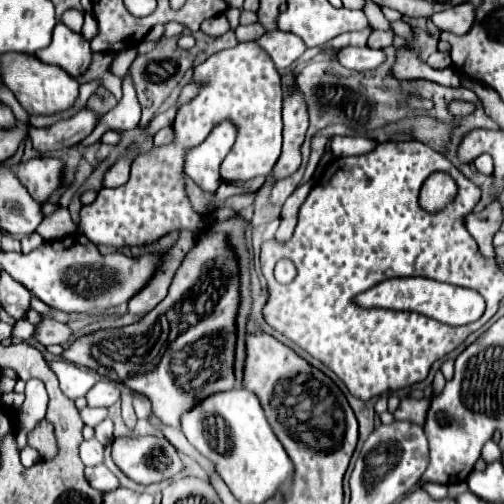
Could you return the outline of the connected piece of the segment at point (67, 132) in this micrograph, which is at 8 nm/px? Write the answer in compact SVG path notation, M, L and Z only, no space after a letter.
M85 108L69 120L55 122L47 128L31 128L29 138L39 154L47 154L49 150L57 152L79 144L85 136L93 132L93 128L95 128L95 112Z

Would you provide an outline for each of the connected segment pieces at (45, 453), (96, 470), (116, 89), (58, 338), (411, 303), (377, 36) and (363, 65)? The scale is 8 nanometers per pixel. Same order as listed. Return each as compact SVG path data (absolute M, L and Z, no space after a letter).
M41 420L27 436L27 444L35 450L39 450L41 458L53 458L57 454L57 444L55 444L55 434L53 434L53 424L47 420Z
M97 464L97 466L87 466L85 468L85 478L89 480L89 484L99 490L99 492L109 492L113 488L119 486L119 480L111 474L111 470L105 464Z
M103 52L103 54L93 54L93 60L91 60L89 68L87 68L81 76L77 76L75 80L77 80L79 84L99 80L99 84L105 86L105 88L119 100L119 98L121 98L121 78L111 72L113 58L115 58L115 56L113 56L113 54L107 54L107 52Z
M45 318L35 326L35 340L41 342L43 346L49 344L61 344L65 346L71 340L73 332L67 328L67 324L61 324L53 318Z
M397 278L397 280L385 280L377 286L373 286L373 290L367 290L363 294L357 296L355 300L359 304L359 308L391 308L391 310L403 310L403 312L417 312L417 314L425 314L429 318L435 318L439 322L451 324L451 326L463 326L469 322L475 322L483 310L485 310L485 302L483 298L467 288L459 288L459 286L451 286L451 284L441 284L441 282L433 282L429 278Z
M375 30L369 38L369 44L373 48L387 48L387 46L393 46L393 34L391 32L379 32Z
M341 48L337 54L337 60L341 66L349 68L349 70L369 70L369 68L377 68L385 56L381 50L373 50L373 48Z

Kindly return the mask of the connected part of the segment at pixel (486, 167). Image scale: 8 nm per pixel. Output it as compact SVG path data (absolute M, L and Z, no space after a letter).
M483 154L475 159L475 168L485 174L485 176L491 176L493 174L493 158L489 154Z

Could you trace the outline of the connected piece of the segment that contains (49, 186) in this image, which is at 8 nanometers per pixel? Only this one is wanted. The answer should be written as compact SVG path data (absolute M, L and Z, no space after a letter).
M35 158L11 168L37 202L45 202L61 186L61 162Z

